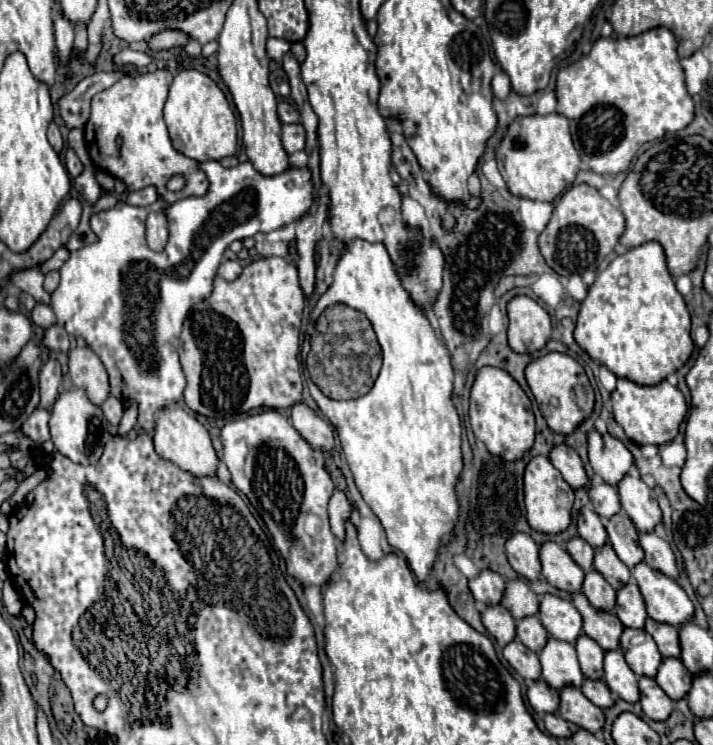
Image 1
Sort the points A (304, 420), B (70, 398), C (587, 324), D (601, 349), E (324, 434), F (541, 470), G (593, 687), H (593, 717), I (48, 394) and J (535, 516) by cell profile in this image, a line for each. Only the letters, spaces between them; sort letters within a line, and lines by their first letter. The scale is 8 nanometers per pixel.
A E
B
C D
F J
G
H
I

